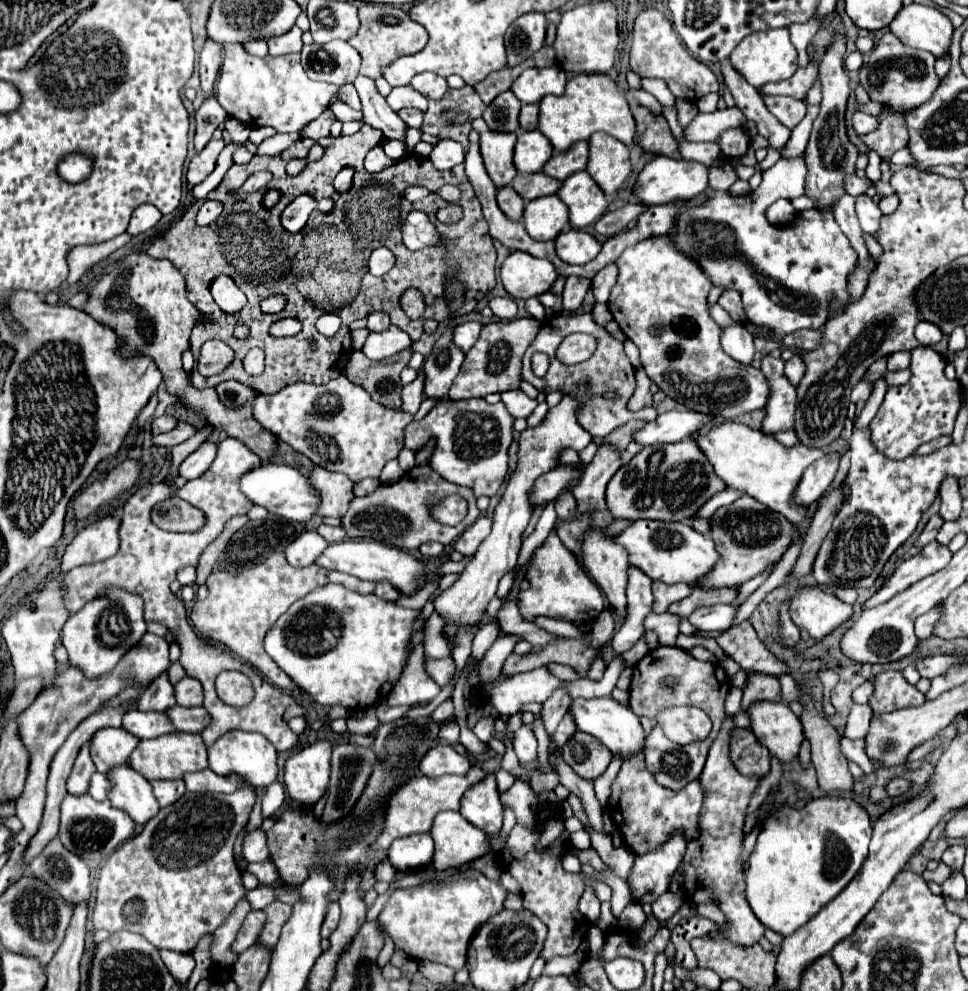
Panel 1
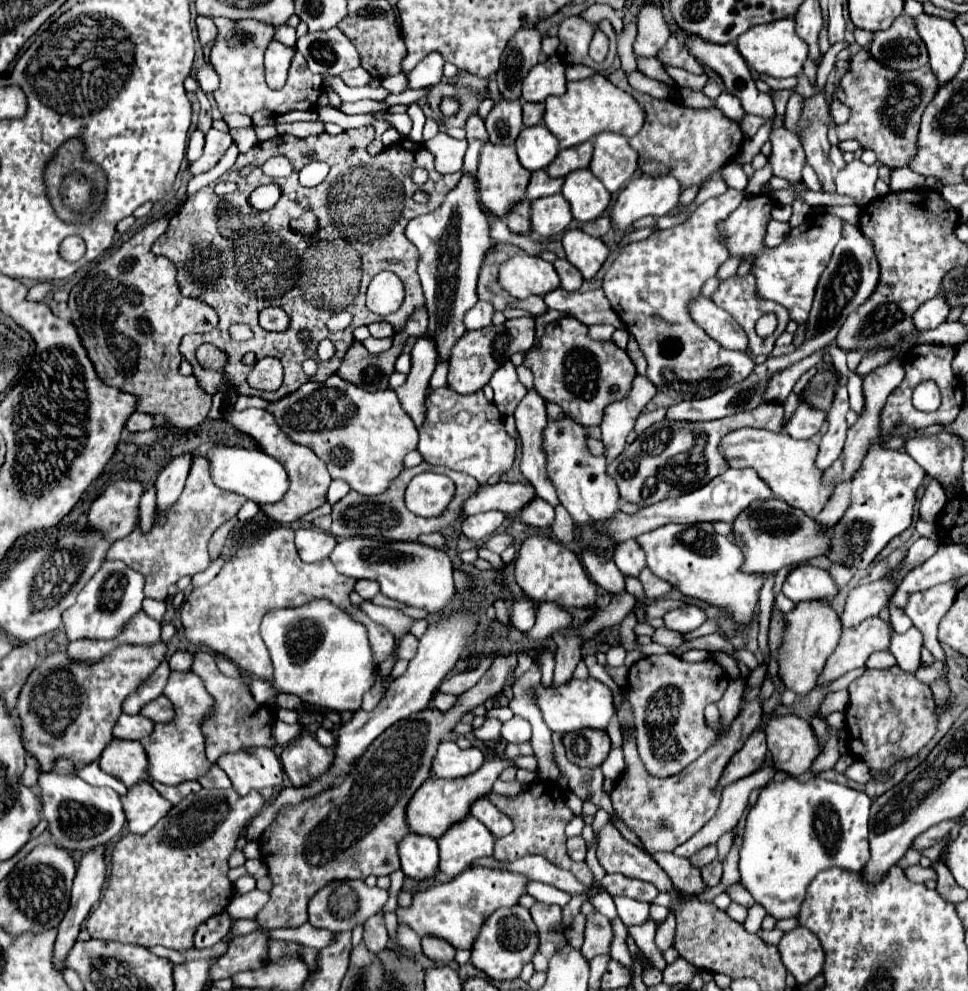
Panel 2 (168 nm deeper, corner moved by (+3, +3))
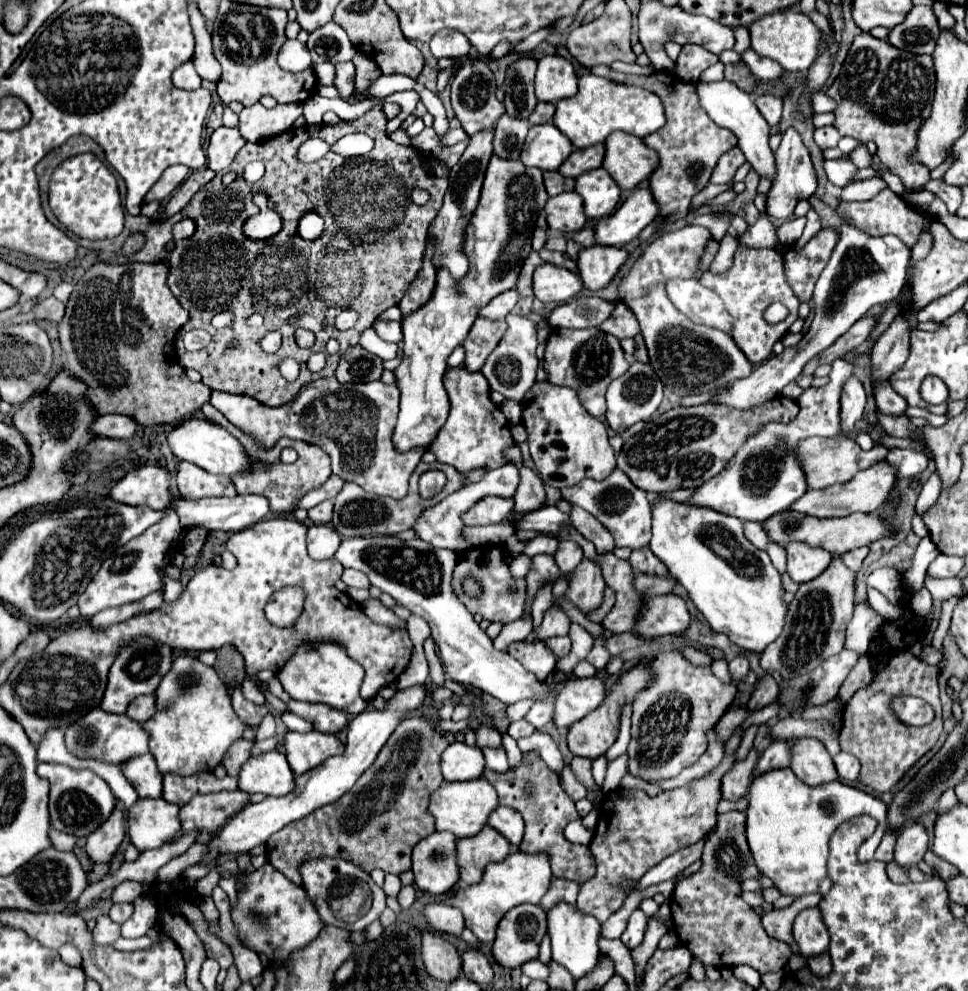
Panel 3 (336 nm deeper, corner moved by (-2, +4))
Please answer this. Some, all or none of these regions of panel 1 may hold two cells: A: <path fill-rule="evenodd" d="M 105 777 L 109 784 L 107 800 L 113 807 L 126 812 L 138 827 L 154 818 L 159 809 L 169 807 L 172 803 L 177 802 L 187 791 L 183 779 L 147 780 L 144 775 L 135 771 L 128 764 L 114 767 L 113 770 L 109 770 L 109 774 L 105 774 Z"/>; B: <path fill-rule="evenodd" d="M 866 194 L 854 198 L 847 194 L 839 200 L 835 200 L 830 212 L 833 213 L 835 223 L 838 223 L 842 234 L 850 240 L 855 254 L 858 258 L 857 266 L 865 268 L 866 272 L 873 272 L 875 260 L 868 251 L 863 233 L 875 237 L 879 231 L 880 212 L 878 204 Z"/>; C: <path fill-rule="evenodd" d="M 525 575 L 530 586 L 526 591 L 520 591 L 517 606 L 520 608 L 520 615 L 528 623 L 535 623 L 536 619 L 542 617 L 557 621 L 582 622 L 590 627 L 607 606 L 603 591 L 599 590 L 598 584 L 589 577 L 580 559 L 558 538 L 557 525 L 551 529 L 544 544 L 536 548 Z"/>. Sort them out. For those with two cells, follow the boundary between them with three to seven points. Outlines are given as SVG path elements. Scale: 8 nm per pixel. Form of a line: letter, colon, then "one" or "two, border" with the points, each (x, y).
A: two, border (149, 780), (152, 794), (160, 808)
B: two, border (855, 198), (854, 211), (863, 232)
C: one

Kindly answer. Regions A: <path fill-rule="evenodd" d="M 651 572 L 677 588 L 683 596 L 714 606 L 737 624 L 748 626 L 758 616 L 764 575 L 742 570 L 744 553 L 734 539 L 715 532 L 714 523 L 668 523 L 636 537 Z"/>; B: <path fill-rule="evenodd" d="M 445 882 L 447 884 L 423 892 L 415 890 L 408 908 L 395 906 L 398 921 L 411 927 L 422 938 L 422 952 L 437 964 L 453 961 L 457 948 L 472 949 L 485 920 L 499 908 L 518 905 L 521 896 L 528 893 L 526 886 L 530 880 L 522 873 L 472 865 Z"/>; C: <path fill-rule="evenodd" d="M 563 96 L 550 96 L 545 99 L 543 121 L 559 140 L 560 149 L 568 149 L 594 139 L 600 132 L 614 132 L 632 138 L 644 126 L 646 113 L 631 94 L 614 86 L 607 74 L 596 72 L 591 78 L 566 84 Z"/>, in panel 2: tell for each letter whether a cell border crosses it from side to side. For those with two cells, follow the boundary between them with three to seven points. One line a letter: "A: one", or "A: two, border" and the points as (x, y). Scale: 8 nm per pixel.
A: one
B: two, border (421, 937), (430, 934), (437, 935), (456, 948)
C: one

